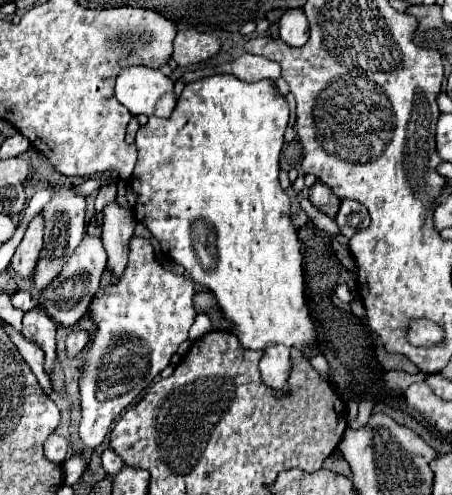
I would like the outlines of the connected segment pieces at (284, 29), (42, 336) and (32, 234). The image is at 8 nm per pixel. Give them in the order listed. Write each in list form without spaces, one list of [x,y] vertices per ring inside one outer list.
[[[289,9],[279,19],[279,35],[291,47],[301,47],[309,39],[309,23],[301,9]]]
[[[31,309],[25,311],[23,315],[23,337],[37,347],[43,349],[45,353],[45,373],[51,375],[55,357],[57,357],[57,339],[55,339],[55,321],[41,309]]]
[[[37,215],[29,223],[25,237],[11,259],[11,269],[15,269],[25,281],[31,281],[41,249],[43,249],[43,221],[41,221],[41,215]]]

